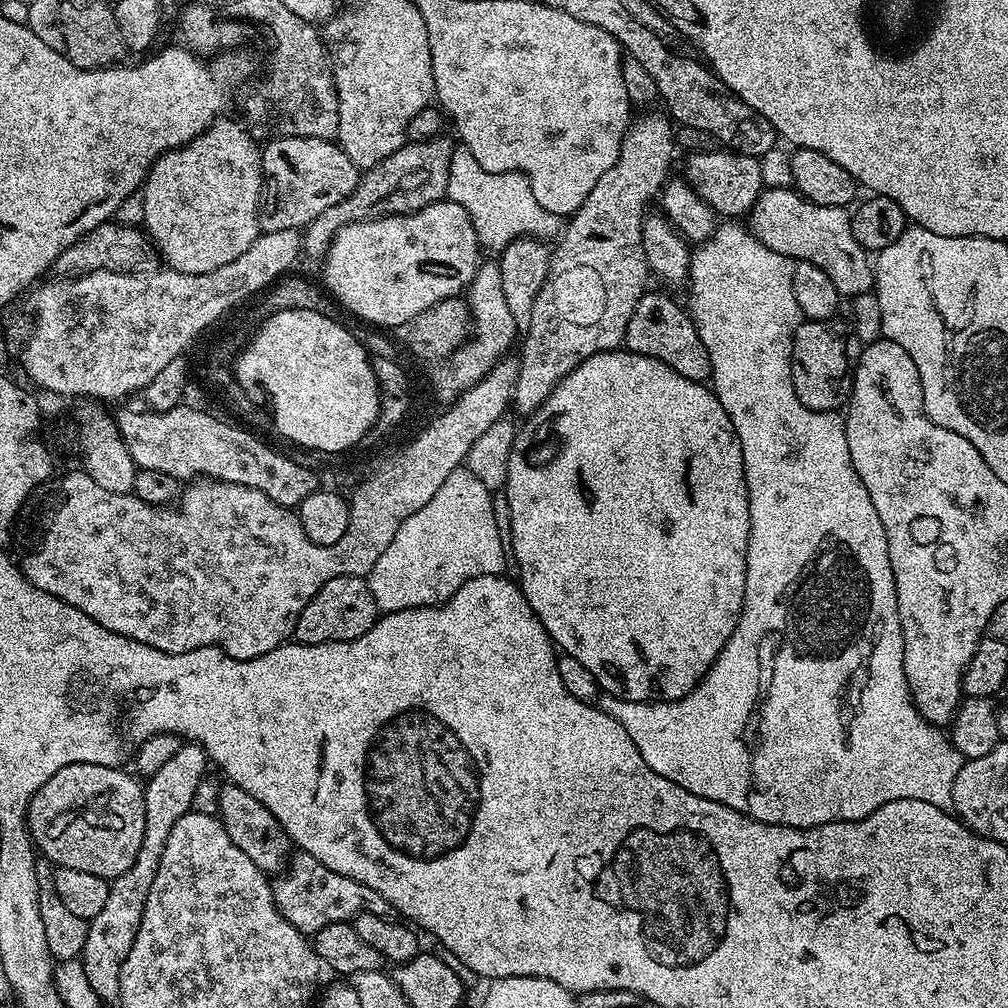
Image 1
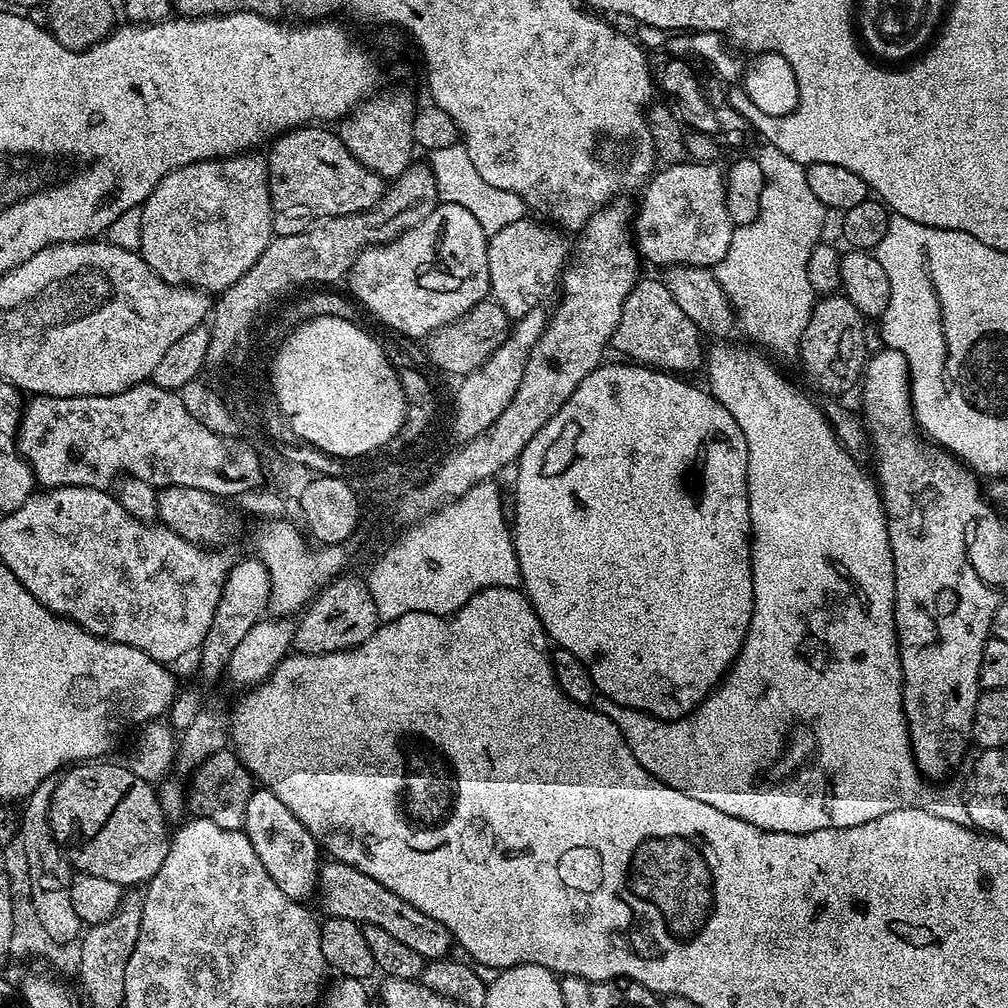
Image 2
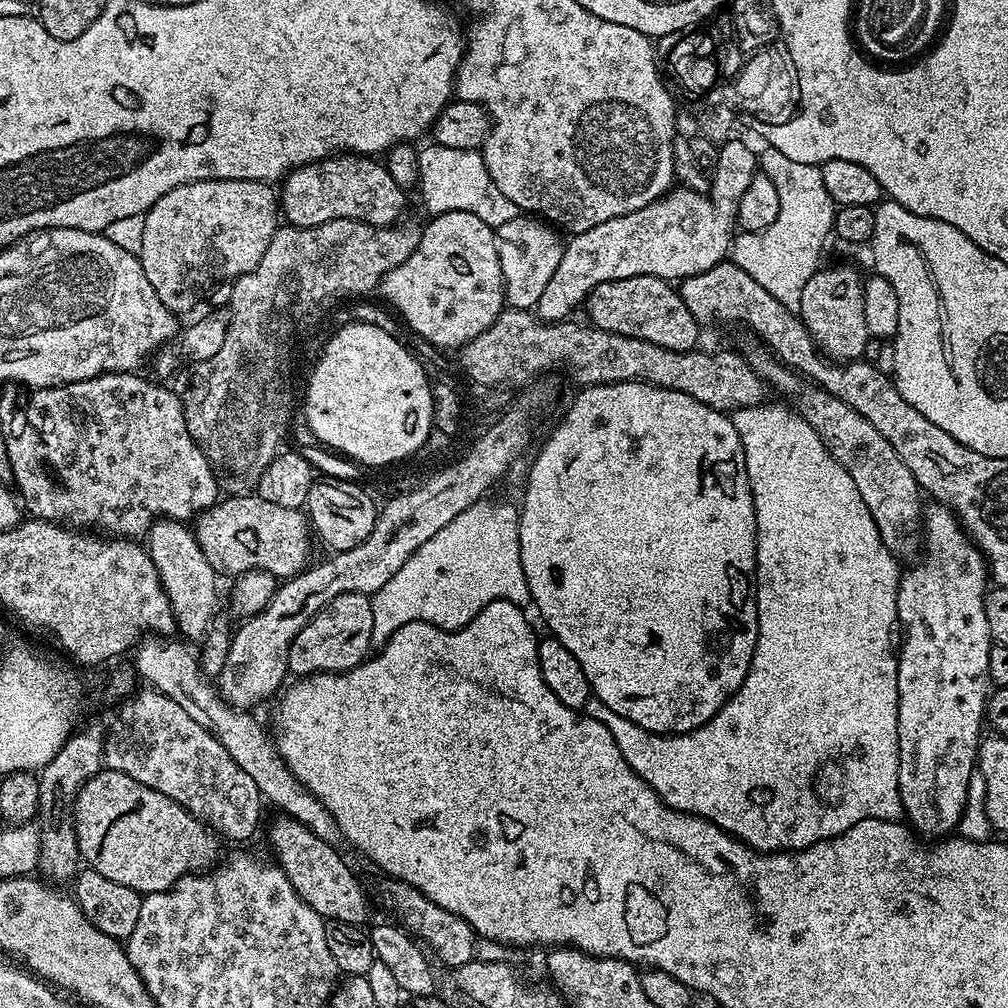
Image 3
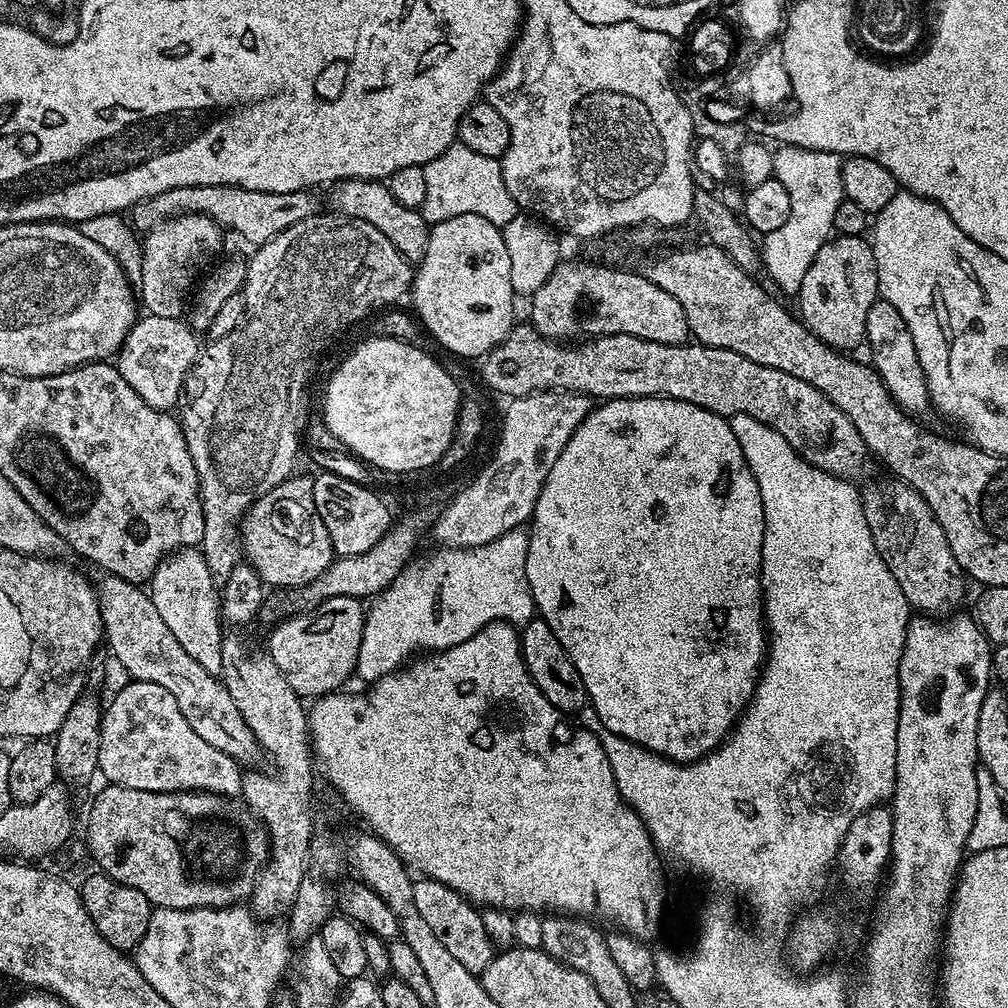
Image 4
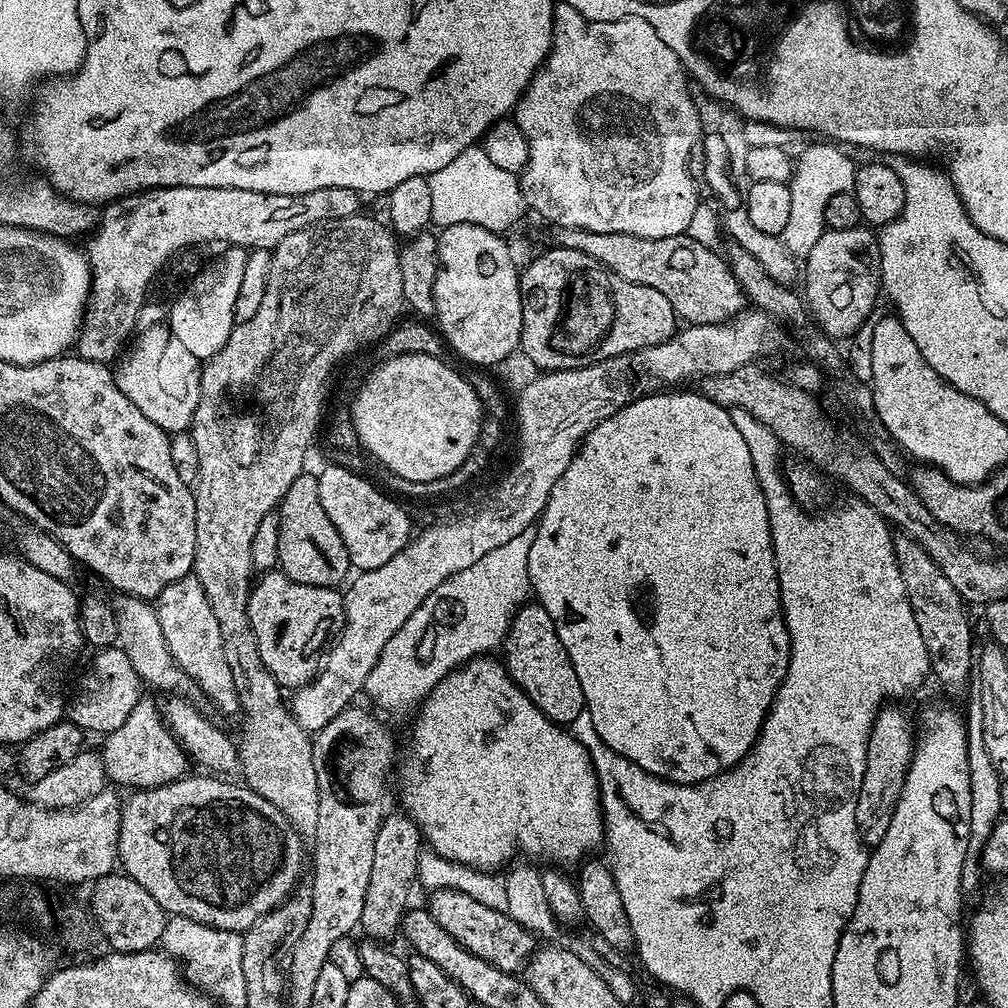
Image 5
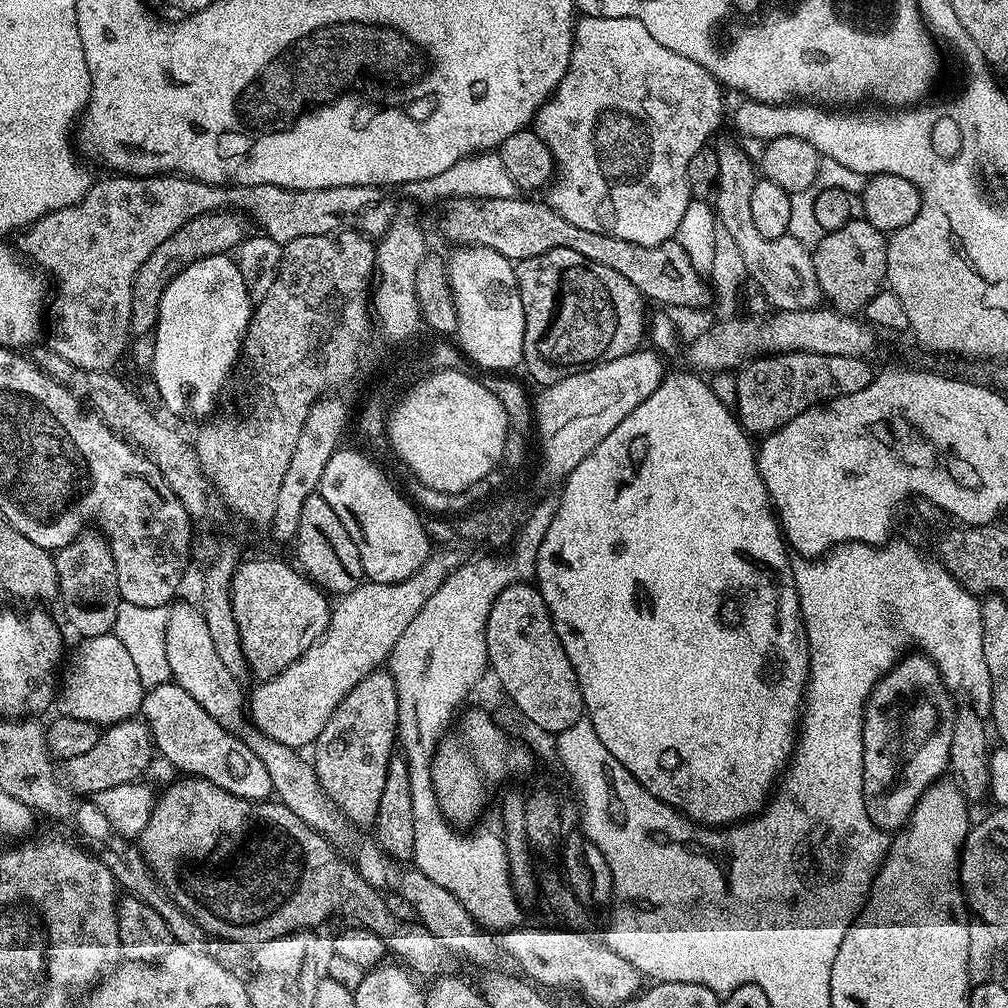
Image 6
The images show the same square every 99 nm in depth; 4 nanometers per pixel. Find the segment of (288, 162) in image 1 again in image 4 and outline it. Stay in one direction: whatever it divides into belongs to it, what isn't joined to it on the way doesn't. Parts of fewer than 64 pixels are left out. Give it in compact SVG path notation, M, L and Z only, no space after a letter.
M342 180L331 185L330 192L333 213L370 222L370 226L382 230L382 234L394 242L397 250L408 259L409 265L419 265L426 254L430 225L424 221L420 211L399 204L394 194L390 194L387 183L379 180Z

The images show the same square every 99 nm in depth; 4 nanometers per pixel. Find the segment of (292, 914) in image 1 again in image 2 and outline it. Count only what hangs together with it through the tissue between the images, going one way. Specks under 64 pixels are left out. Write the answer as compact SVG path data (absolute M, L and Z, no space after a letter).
M325 859L320 866L318 881L318 897L320 908L325 917L350 918L358 925L373 924L382 926L393 938L405 946L411 946L422 954L424 961L443 960L451 953L454 941L450 930L442 926L442 922L430 918L430 914L422 914L418 906L410 906L403 898L398 898L394 890L386 890L382 882L374 882L370 874L362 874L362 870L354 870L354 866L346 866L340 860Z

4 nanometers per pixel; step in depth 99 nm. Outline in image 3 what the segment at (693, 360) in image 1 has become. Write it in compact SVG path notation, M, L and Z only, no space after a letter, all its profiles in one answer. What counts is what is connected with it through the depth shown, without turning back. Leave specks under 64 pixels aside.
M635 276L600 284L589 292L587 308L591 327L640 338L666 350L691 352L697 347L696 339L702 332L694 314L686 310L686 302L682 302L679 291L669 281L653 276Z

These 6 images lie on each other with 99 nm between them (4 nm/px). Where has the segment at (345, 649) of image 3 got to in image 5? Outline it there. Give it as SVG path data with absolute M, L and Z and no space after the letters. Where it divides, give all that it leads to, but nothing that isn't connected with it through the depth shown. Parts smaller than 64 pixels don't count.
M267 571L251 585L248 594L248 617L254 630L254 638L258 642L258 654L262 654L266 670L274 674L281 689L295 690L314 679L322 667L322 657L343 631L344 597L336 588L306 586L302 582L294 582L282 571Z

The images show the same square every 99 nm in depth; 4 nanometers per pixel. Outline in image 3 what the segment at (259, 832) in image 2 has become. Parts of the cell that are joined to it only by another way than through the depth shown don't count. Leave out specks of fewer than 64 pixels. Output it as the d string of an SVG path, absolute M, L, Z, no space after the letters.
M277 815L277 820L268 828L268 844L272 847L275 863L284 871L290 886L325 921L338 920L365 925L368 918L368 898L355 874L336 853L331 844L322 842L302 822L292 816Z

